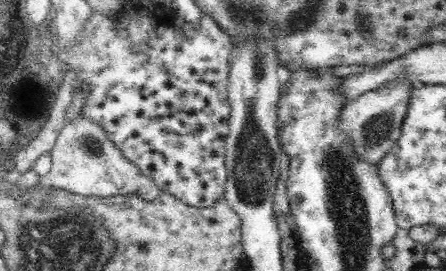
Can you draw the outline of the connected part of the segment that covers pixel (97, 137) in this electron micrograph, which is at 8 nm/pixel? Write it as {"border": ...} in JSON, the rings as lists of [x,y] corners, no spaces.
{"border":[[[83,119],[74,120],[61,130],[52,150],[52,157],[52,169],[45,177],[48,178],[46,182],[55,189],[66,190],[84,198],[136,193],[147,201],[156,200],[163,192],[152,180],[138,174],[134,165],[122,159],[122,153],[106,138],[102,129]]]}

